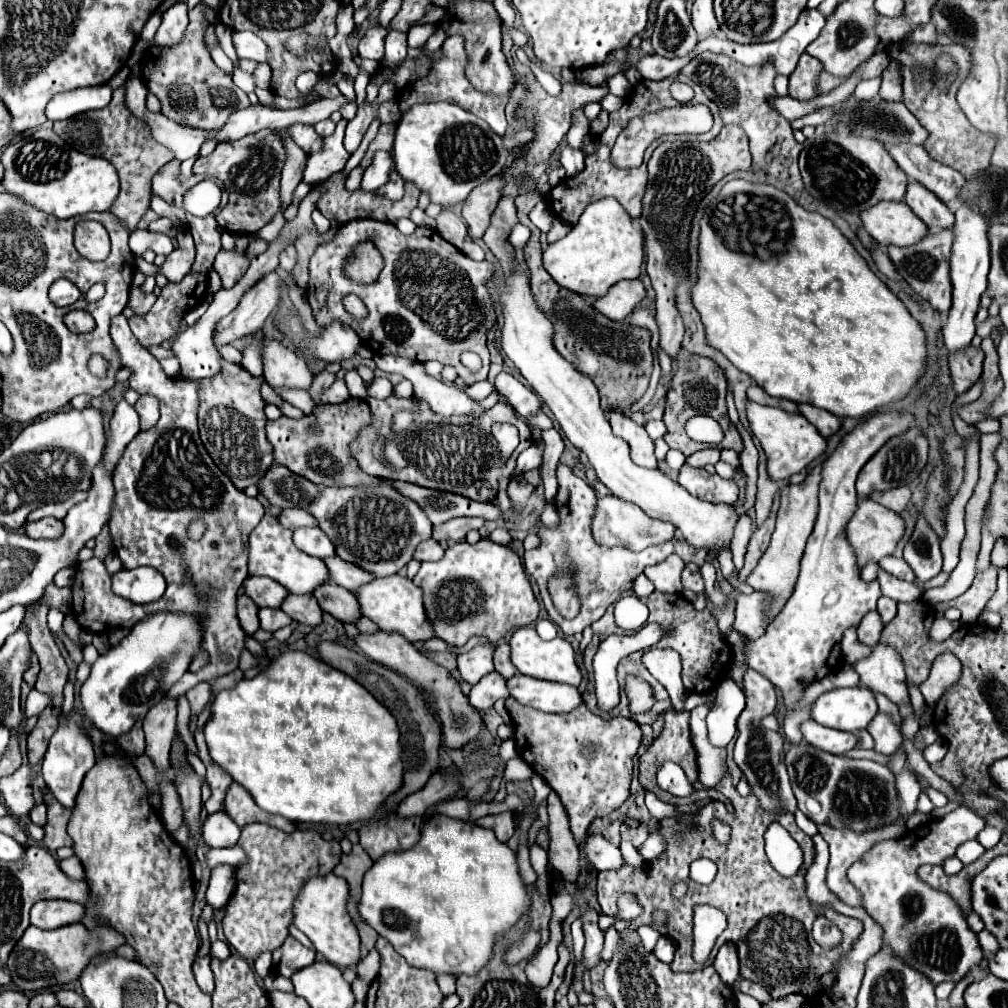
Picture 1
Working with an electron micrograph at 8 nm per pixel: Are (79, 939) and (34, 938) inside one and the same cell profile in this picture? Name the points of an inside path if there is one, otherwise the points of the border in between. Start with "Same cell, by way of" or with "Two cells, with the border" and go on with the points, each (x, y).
Same cell, by way of (64, 945)

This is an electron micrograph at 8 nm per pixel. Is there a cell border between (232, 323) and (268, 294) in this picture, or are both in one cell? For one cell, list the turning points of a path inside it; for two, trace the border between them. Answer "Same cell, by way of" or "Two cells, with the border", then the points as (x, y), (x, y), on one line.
Same cell, by way of (250, 310)

